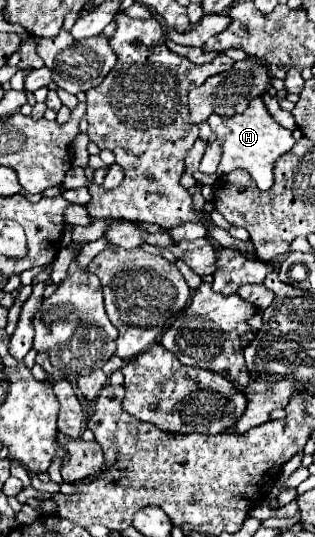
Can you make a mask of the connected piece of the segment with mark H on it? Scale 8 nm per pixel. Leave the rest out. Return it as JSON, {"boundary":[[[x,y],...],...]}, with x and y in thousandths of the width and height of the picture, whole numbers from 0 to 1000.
{"boundary":[[[816,181],[816,188],[797,188],[790,203],[778,203],[778,210],[765,214],[740,214],[740,218],[676,214],[657,225],[676,248],[689,251],[689,259],[708,259],[708,292],[689,326],[714,326],[740,315],[784,315],[803,326],[822,352],[848,356],[867,345],[867,304],[879,300],[879,292],[892,292],[937,270],[924,244],[911,244],[905,236],[892,236],[860,222],[829,181]]]}

